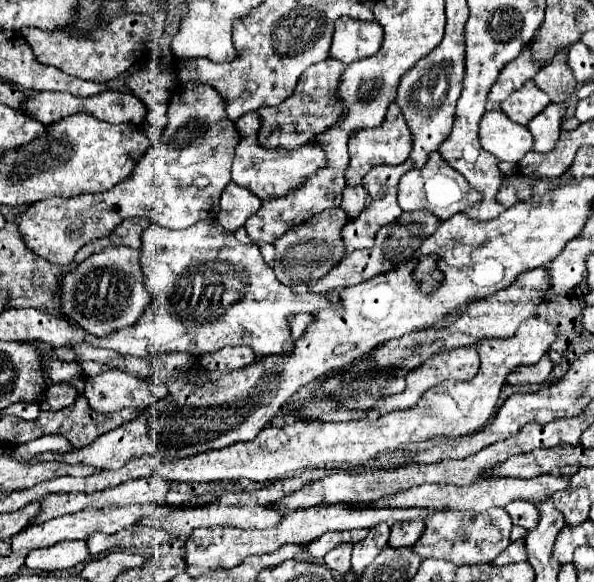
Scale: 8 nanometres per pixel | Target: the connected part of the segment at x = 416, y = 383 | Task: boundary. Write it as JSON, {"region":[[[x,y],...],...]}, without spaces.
{"region":[[[468,346],[468,348],[460,348],[460,350],[440,350],[440,352],[436,352],[434,356],[430,356],[424,364],[420,364],[418,368],[414,368],[414,370],[406,376],[406,390],[404,390],[402,394],[382,398],[382,400],[378,402],[378,406],[374,406],[372,410],[378,412],[378,414],[384,414],[384,412],[392,412],[392,410],[410,408],[412,404],[416,404],[416,402],[420,400],[420,396],[422,396],[428,388],[432,388],[432,386],[436,386],[436,384],[440,384],[440,382],[444,382],[444,380],[448,380],[448,378],[454,378],[454,380],[458,380],[458,382],[472,380],[472,376],[476,376],[476,368],[478,368],[478,366],[480,366],[480,358],[478,358],[476,346]]]}

